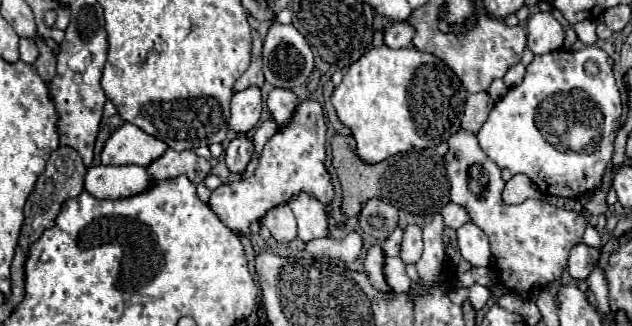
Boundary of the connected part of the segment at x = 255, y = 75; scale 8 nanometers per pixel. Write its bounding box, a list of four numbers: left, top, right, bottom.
[234,32,264,92]

